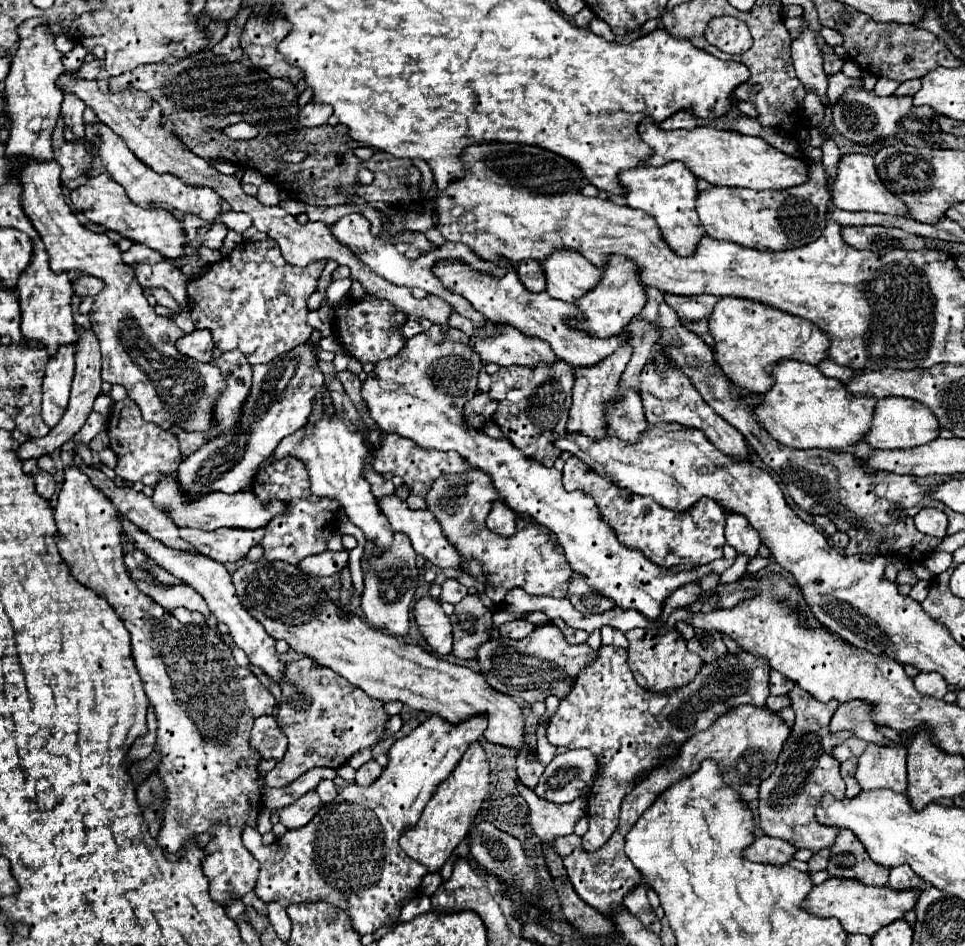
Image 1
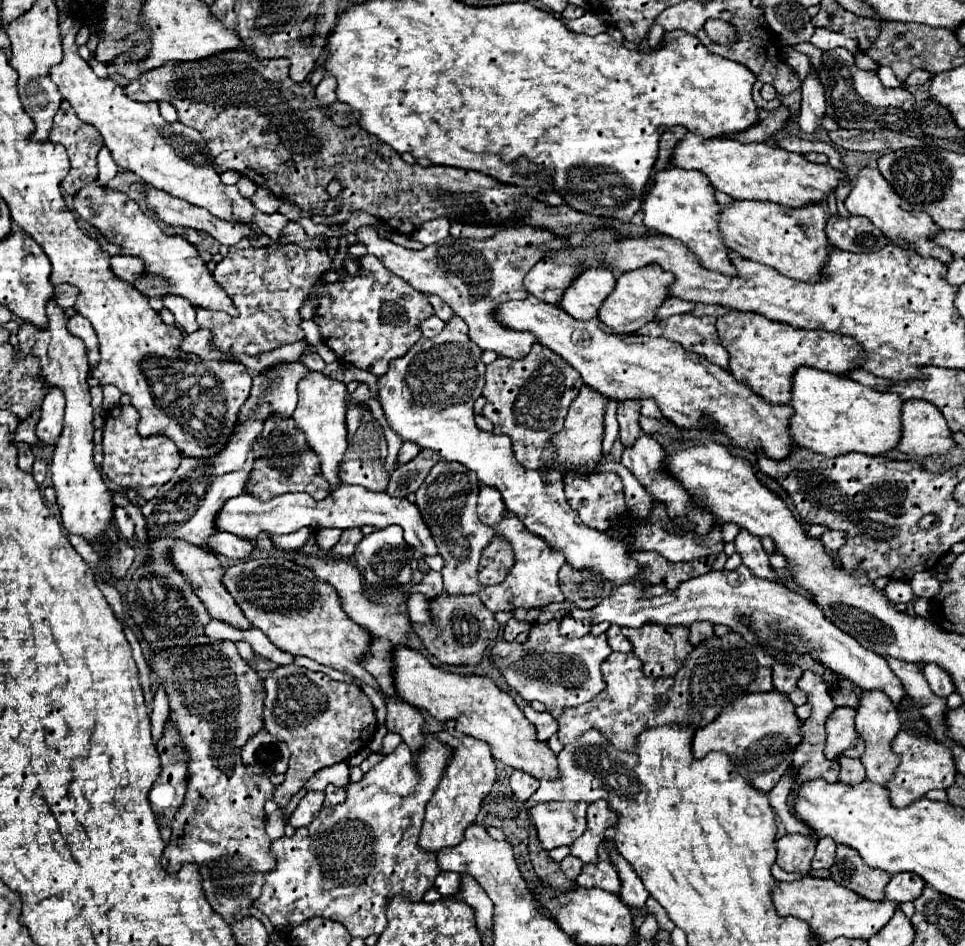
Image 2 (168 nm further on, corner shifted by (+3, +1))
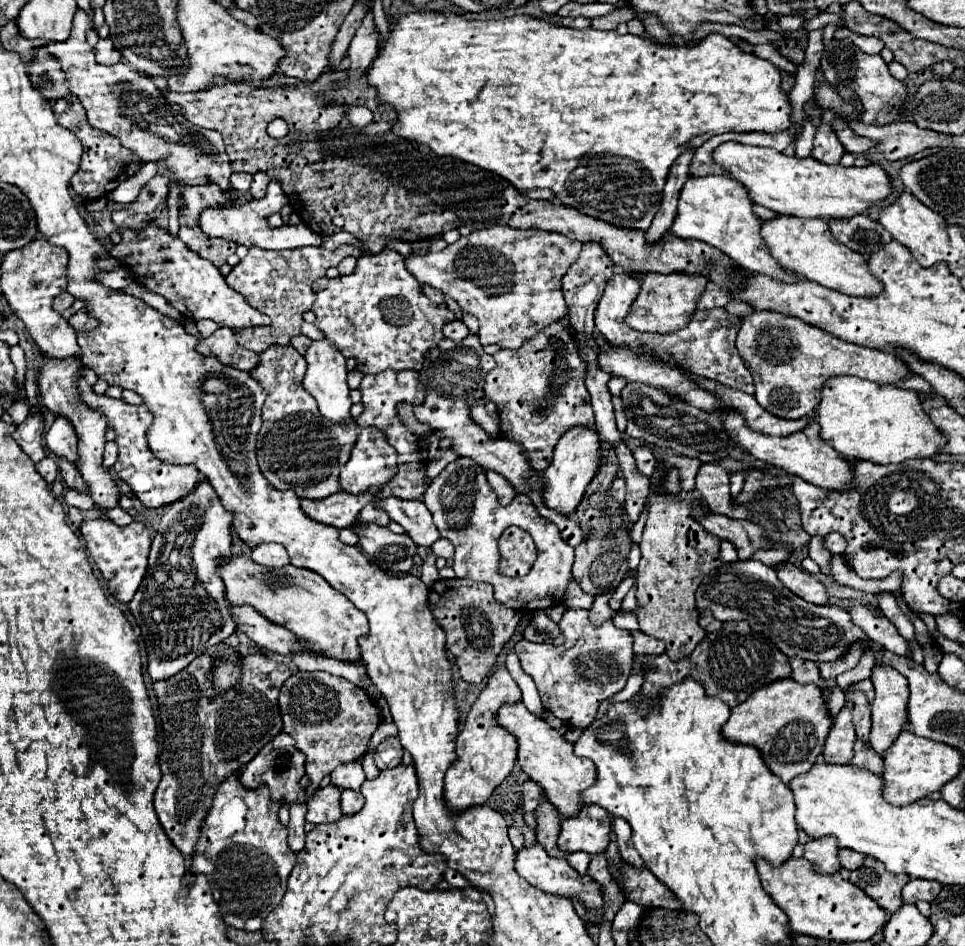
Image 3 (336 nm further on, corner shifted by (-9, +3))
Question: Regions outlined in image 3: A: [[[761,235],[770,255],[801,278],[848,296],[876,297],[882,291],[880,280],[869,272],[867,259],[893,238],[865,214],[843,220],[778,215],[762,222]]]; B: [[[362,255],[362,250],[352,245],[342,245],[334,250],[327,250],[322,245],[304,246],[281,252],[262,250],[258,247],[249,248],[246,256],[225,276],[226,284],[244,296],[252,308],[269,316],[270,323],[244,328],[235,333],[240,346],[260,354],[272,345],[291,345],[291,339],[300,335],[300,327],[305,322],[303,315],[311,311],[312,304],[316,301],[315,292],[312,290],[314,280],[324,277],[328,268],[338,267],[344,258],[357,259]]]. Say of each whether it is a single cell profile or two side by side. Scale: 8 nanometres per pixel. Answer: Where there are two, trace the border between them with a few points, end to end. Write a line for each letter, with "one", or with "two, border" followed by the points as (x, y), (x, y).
A: two, border (827, 219), (829, 231), (842, 244), (867, 256)
B: one

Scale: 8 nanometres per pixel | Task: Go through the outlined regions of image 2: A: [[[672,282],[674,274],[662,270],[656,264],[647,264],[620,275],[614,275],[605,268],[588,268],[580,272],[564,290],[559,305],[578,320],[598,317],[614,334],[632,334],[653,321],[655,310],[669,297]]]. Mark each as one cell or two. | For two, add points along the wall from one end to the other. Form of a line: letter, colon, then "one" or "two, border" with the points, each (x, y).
A: two, border (617, 275), (611, 292), (597, 309), (597, 316)

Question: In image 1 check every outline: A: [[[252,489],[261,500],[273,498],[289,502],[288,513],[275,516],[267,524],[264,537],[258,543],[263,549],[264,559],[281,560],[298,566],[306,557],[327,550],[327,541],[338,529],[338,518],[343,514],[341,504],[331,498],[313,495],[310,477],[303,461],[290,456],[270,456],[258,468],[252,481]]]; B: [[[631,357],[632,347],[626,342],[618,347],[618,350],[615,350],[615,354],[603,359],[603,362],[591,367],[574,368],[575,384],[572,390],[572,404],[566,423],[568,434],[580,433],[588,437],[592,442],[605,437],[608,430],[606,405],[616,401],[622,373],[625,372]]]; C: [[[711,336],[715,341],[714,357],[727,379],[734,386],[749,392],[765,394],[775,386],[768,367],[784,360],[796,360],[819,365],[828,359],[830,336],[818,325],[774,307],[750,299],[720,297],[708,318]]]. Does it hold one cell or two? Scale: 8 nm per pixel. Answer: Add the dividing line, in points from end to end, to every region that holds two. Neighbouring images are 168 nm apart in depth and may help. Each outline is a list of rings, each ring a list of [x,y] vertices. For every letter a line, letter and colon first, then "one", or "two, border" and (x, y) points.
A: one
B: one
C: one

